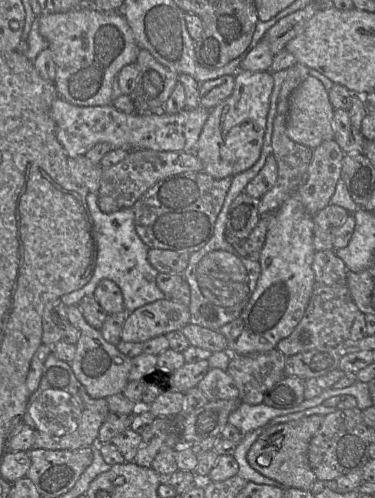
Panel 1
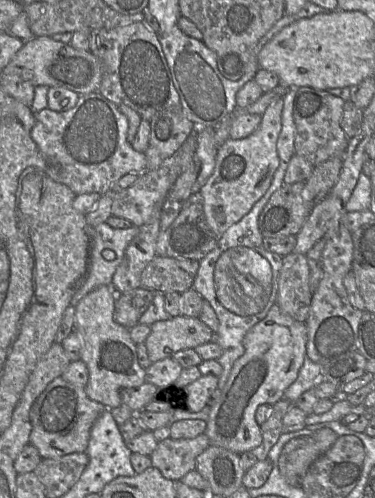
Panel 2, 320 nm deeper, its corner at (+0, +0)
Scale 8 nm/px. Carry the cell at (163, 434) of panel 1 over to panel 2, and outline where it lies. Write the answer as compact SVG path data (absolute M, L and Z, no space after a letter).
M206 433L190 439L166 438L150 455L152 466L172 481L181 480L196 469L197 457L210 445Z

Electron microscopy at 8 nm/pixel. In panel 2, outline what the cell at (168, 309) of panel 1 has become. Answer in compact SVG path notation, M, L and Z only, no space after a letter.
M184 315L156 321L145 340L151 363L172 357L180 350L213 341L214 332L199 317Z

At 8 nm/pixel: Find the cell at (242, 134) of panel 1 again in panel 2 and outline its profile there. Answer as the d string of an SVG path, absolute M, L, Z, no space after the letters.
M283 97L273 100L261 115L259 127L251 135L242 139L230 137L217 150L214 171L200 192L207 223L219 238L251 211L271 185L280 160L277 141L281 132L283 106Z

